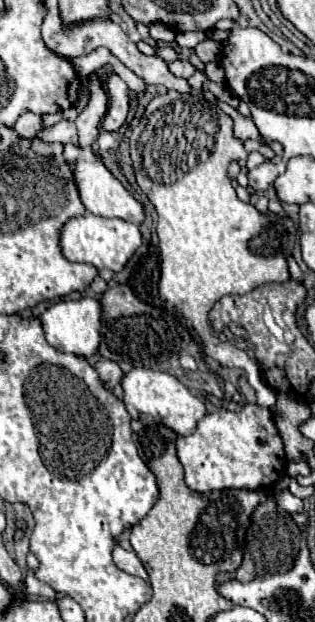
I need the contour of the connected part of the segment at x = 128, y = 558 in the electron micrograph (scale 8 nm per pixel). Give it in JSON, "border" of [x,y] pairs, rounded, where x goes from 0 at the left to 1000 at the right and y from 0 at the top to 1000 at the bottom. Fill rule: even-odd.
{"border":[[[378,876],[359,879],[359,905],[378,908],[378,915],[390,915],[397,921],[429,921],[435,928],[467,931],[467,921],[441,902],[441,895],[422,886],[397,886]]]}

